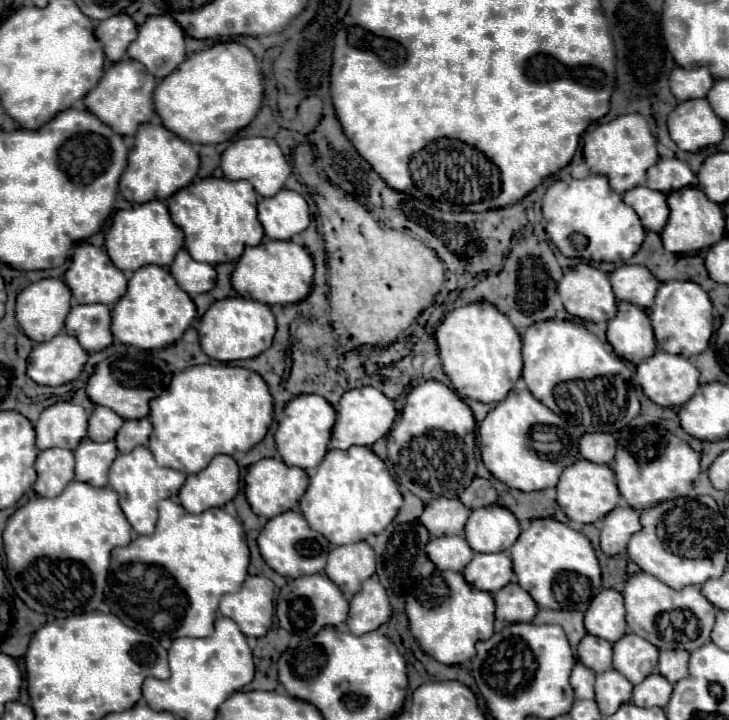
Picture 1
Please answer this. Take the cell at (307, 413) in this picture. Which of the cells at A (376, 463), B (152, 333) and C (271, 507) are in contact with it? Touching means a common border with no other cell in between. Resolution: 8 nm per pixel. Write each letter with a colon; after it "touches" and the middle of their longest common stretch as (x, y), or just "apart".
A: touches (321, 461)
B: apart
C: touches (292, 465)

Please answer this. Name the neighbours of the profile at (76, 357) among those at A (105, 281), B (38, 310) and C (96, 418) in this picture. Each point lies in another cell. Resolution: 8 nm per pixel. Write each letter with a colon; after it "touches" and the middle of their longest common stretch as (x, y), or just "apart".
A: apart
B: touches (50, 338)
C: apart

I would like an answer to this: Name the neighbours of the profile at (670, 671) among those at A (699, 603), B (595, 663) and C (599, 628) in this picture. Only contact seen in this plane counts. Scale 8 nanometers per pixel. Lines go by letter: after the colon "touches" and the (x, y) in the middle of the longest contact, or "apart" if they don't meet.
A: touches (675, 649)
B: apart
C: apart

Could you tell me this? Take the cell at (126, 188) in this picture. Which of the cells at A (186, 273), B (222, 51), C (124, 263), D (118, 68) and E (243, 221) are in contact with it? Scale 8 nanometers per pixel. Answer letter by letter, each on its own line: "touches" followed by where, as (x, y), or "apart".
A: apart
B: touches (177, 135)
C: touches (150, 200)
D: touches (140, 126)
E: touches (180, 189)

